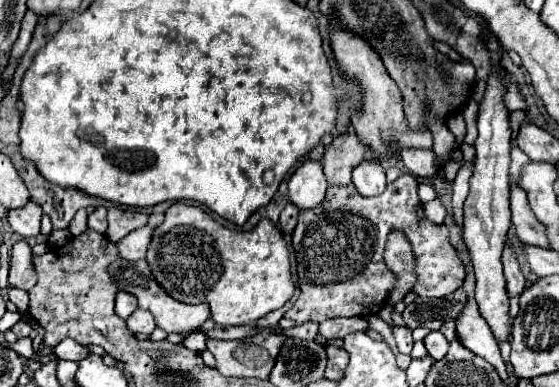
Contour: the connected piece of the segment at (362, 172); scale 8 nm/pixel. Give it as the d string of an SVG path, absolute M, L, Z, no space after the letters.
M363 159L353 169L353 185L365 197L381 195L385 191L385 167L379 159Z

